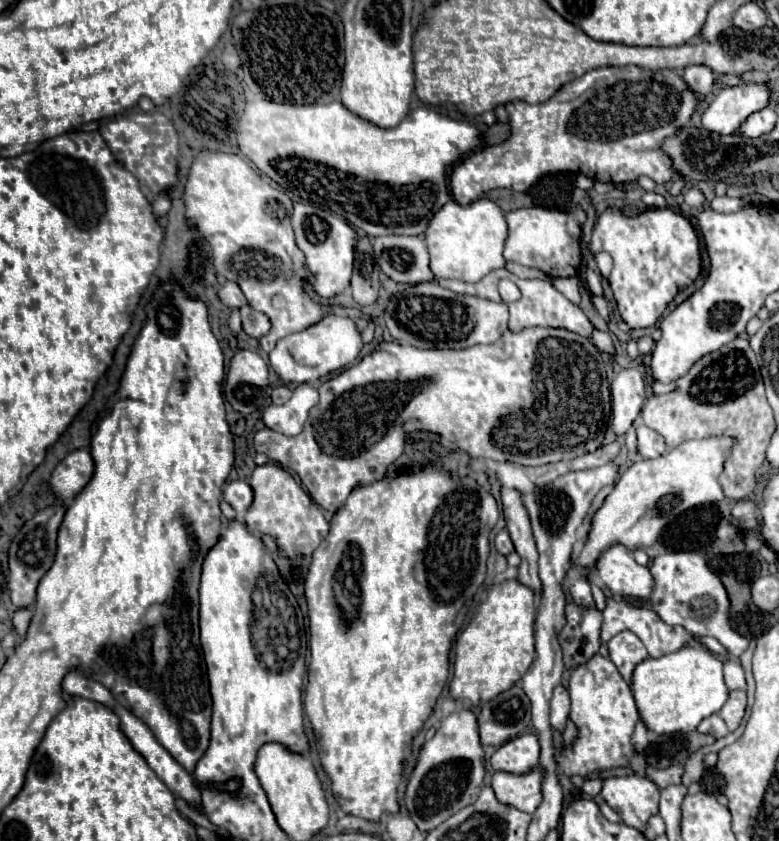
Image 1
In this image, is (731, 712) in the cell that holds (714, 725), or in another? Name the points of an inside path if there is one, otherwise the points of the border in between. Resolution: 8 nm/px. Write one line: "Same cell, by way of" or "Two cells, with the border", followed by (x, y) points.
Two cells, with the border (719, 713), (719, 716), (721, 716), (721, 718), (724, 720), (724, 723), (727, 725), (727, 728), (732, 733)

